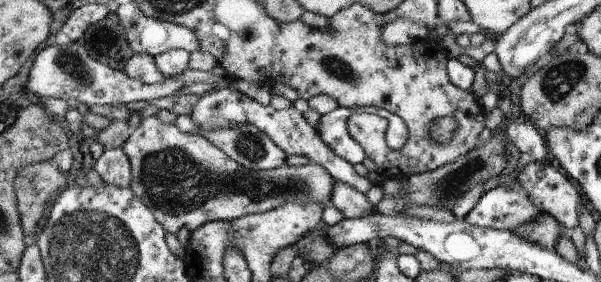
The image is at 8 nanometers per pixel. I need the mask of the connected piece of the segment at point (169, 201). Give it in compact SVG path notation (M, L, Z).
M157 115L142 120L122 148L131 164L130 189L143 199L143 203L152 211L154 218L163 226L163 229L175 235L180 228L187 228L192 232L212 221L229 221L252 213L265 213L277 209L284 203L319 204L324 208L332 204L331 194L335 179L318 163L302 166L285 164L267 171L246 169L245 166L224 154L206 137L184 133L174 122L164 123Z

